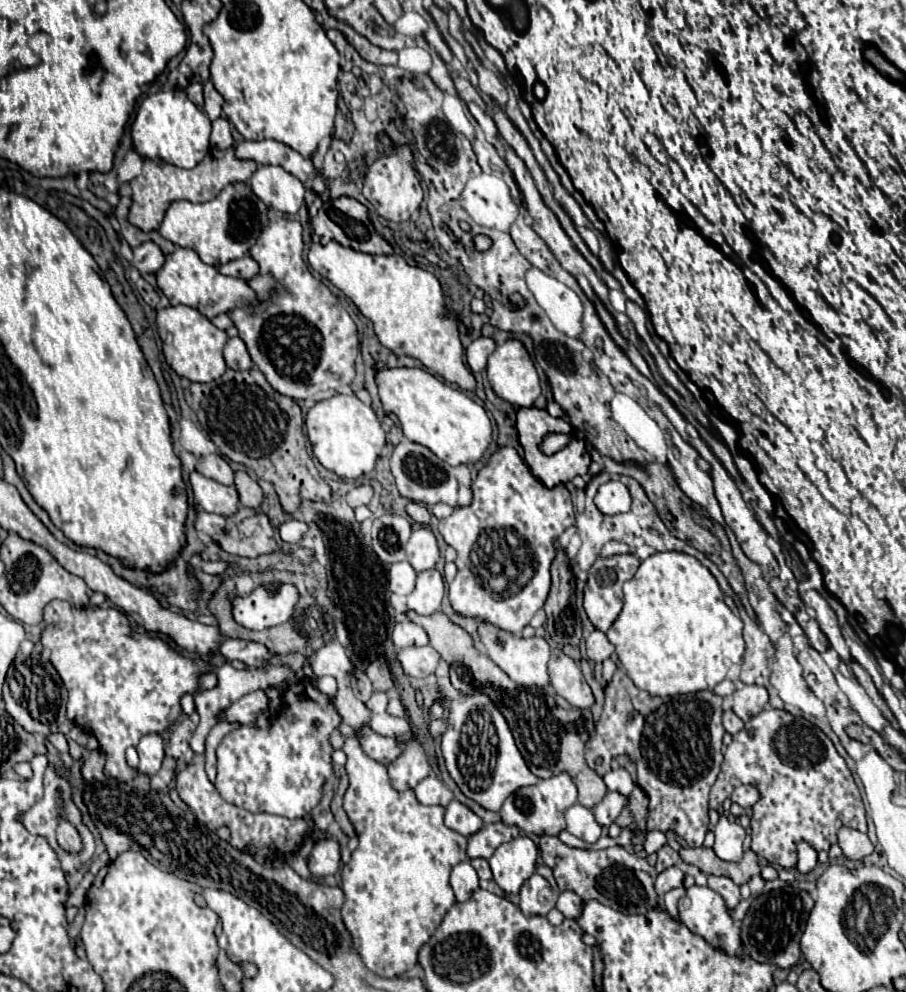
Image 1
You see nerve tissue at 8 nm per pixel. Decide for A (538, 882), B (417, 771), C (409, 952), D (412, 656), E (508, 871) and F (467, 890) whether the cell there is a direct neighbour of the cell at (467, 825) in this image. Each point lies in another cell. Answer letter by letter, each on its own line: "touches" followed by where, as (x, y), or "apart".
A: apart
B: apart
C: touches (449, 827)
D: apart
E: apart
F: apart

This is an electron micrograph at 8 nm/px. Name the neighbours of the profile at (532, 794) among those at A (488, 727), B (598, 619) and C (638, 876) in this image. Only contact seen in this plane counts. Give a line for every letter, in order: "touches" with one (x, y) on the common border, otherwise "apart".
A: touches (516, 791)
B: apart
C: touches (549, 835)

